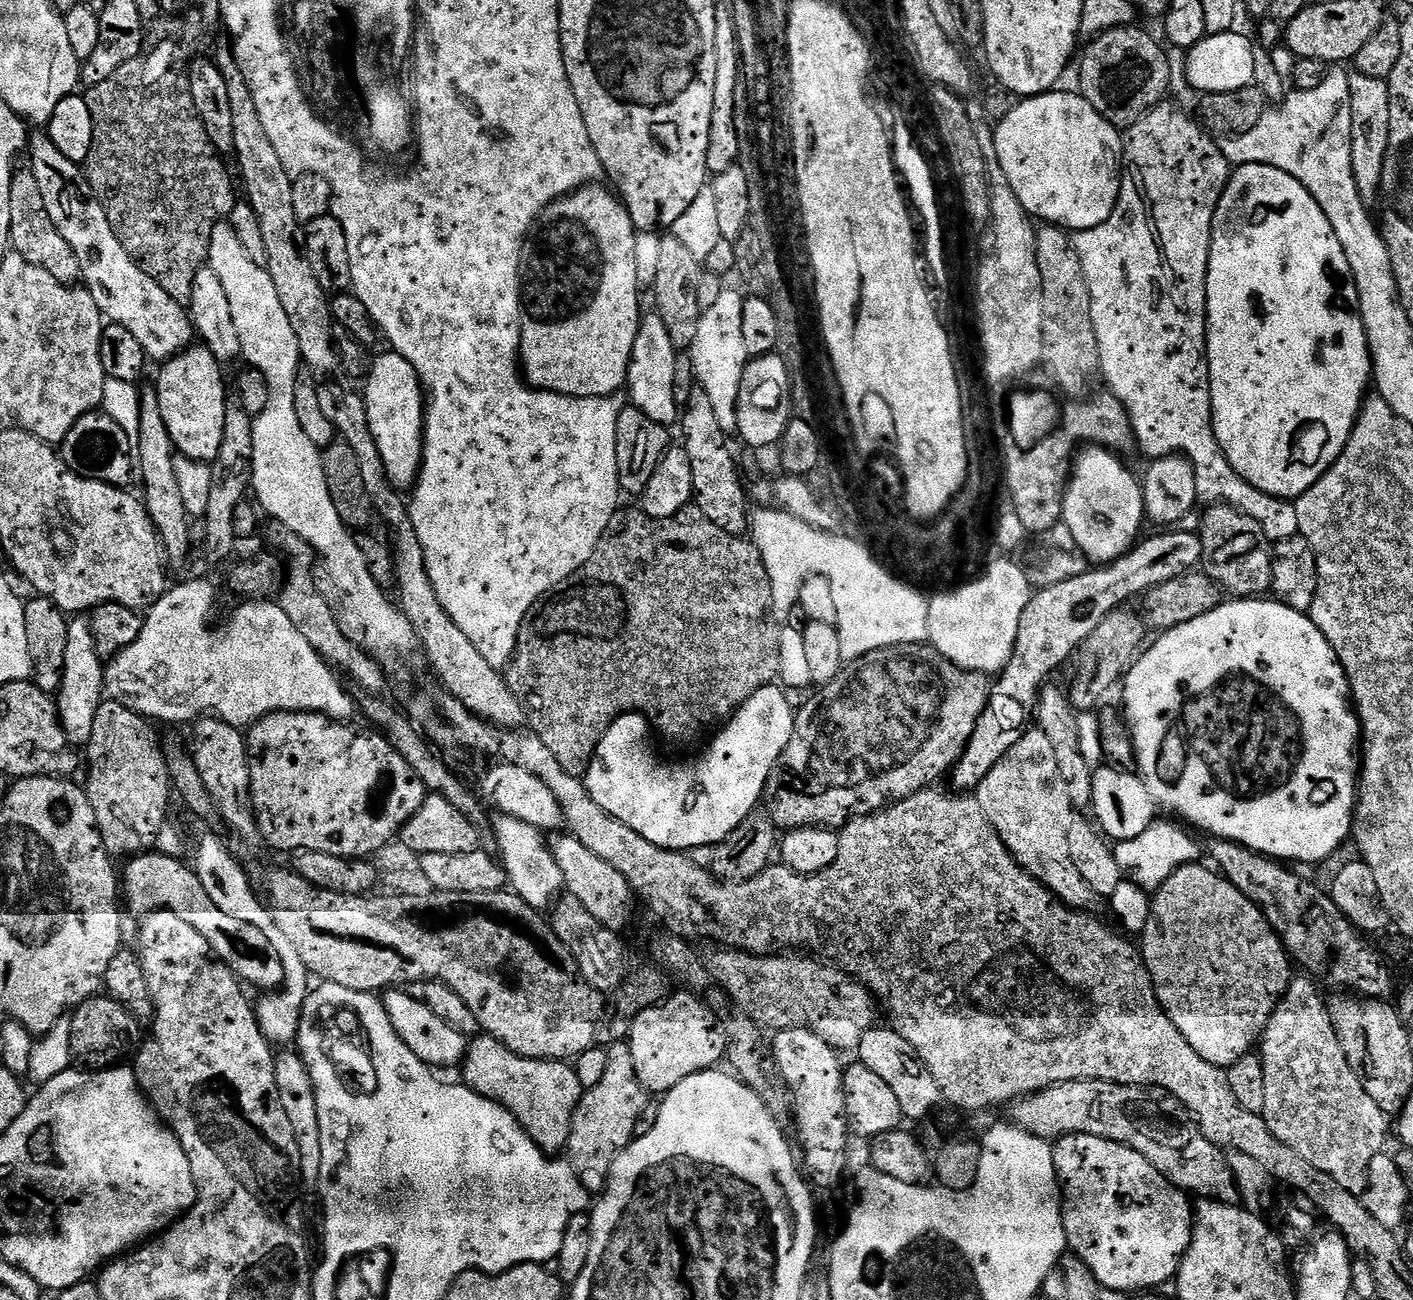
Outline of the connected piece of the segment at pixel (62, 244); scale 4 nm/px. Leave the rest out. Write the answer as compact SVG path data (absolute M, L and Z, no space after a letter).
M17 167L12 173L10 186L10 248L22 254L26 262L34 262L34 266L42 266L42 270L54 274L63 284L75 285L81 279L78 258L74 250L70 250L70 242L58 234L58 226L50 222L50 214L46 214L46 202L42 202L42 190L38 190L38 178L34 178L31 167Z

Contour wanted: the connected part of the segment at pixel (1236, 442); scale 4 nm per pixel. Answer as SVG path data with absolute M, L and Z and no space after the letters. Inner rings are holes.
M1242 164L1229 175L1228 184L1224 188L1222 198L1218 202L1216 213L1214 214L1214 222L1212 223L1210 262L1208 263L1208 277L1206 278L1206 316L1206 365L1209 372L1210 394L1212 395L1213 432L1217 436L1217 442L1222 446L1222 450L1226 454L1230 466L1243 480L1250 482L1250 486L1254 486L1258 490L1262 490L1271 496L1276 496L1279 500L1295 501L1297 496L1301 496L1306 490L1310 490L1310 486L1314 486L1314 482L1318 482L1318 478L1322 478L1322 474L1326 474L1326 470L1342 454L1342 450L1346 446L1346 442L1350 438L1350 434L1356 425L1360 407L1364 405L1366 393L1369 391L1367 388L1370 388L1374 380L1372 375L1372 355L1368 349L1366 330L1364 329L1364 323L1360 317L1358 290L1354 286L1350 262L1346 262L1346 253L1342 250L1342 242L1338 242L1338 234L1334 234L1334 226L1330 226L1330 218L1326 218L1326 214L1322 214L1322 206L1318 206L1318 202L1314 202L1310 190L1306 190L1306 186L1302 186L1302 182L1298 182L1298 178L1294 178L1290 174L1286 174L1274 166L1266 166L1265 164Z

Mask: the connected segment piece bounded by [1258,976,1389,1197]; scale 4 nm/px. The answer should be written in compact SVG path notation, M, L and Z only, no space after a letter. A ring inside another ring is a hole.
M1298 976L1291 981L1287 994L1280 1000L1279 1006L1276 1007L1276 1011L1271 1015L1270 1022L1267 1023L1266 1030L1258 1042L1258 1055L1263 1064L1265 1085L1265 1103L1261 1115L1270 1130L1270 1134L1274 1134L1274 1138L1278 1138L1278 1142L1290 1146L1290 1150L1294 1150L1294 1154L1306 1158L1306 1162L1310 1162L1310 1166L1314 1166L1322 1174L1330 1174L1330 1178L1334 1178L1334 1182L1338 1182L1338 1186L1342 1186L1342 1190L1346 1190L1351 1196L1363 1197L1366 1186L1368 1185L1370 1162L1374 1162L1374 1158L1385 1151L1384 1139L1388 1136L1389 1117L1377 1106L1377 1103L1374 1102L1370 1094L1366 1093L1365 1087L1361 1084L1361 1080L1354 1074L1353 1068L1349 1062L1347 1062L1346 1056L1342 1051L1341 1043L1338 1042L1337 1035L1334 1034L1334 1028L1329 1020L1325 997L1322 998L1314 986L1312 982L1314 981L1313 979L1306 976L1303 977L1304 978L1300 978L1300 976Z

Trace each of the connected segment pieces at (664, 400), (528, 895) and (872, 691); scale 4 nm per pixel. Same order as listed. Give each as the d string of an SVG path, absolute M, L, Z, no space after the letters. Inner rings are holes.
M645 313L641 317L638 337L634 340L626 392L630 394L629 401L633 407L642 410L648 418L667 428L680 418L680 405L674 398L674 366L677 355L678 349L673 345L660 314Z
M497 815L494 825L500 847L499 861L504 865L511 891L523 898L532 908L547 909L561 895L564 875L562 870L558 870L558 862L554 862L554 854L545 833L522 822L516 816Z
M899 644L882 650L874 650L862 658L845 663L840 672L830 683L819 689L817 696L812 696L804 705L799 705L796 712L794 730L790 734L790 742L786 742L786 750L776 763L776 769L770 774L770 778L764 787L762 797L763 811L767 812L780 830L791 830L793 828L830 828L833 830L843 829L857 816L870 816L879 812L881 808L887 808L889 804L897 800L905 800L914 794L923 792L924 789L933 787L937 782L949 775L956 763L960 760L961 754L966 750L970 738L974 732L974 726L978 726L978 718L988 705L988 699L992 693L993 681L982 672L967 672L959 668L954 662L946 659L941 652L928 644Z

